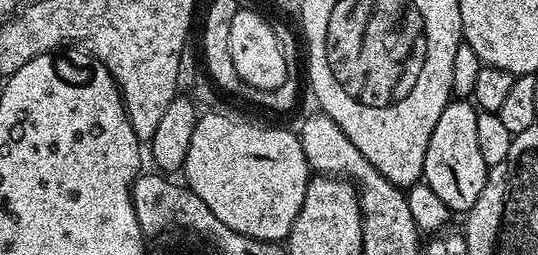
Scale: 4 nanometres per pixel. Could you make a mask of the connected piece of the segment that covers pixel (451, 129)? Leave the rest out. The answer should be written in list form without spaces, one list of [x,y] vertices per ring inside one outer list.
[[[449,101],[449,103],[447,103],[446,106],[443,108],[443,116],[439,116],[439,120],[435,124],[435,132],[431,132],[431,140],[427,140],[427,160],[425,161],[425,173],[423,175],[423,182],[424,185],[431,188],[431,192],[435,192],[435,196],[439,196],[439,200],[443,200],[443,204],[447,204],[447,208],[450,210],[450,212],[457,212],[457,210],[461,210],[461,212],[468,212],[475,204],[475,200],[479,200],[479,196],[483,192],[485,181],[487,180],[487,176],[489,175],[490,167],[485,165],[483,156],[479,153],[479,140],[477,138],[475,125],[475,120],[477,119],[478,113],[479,111],[472,101]]]

